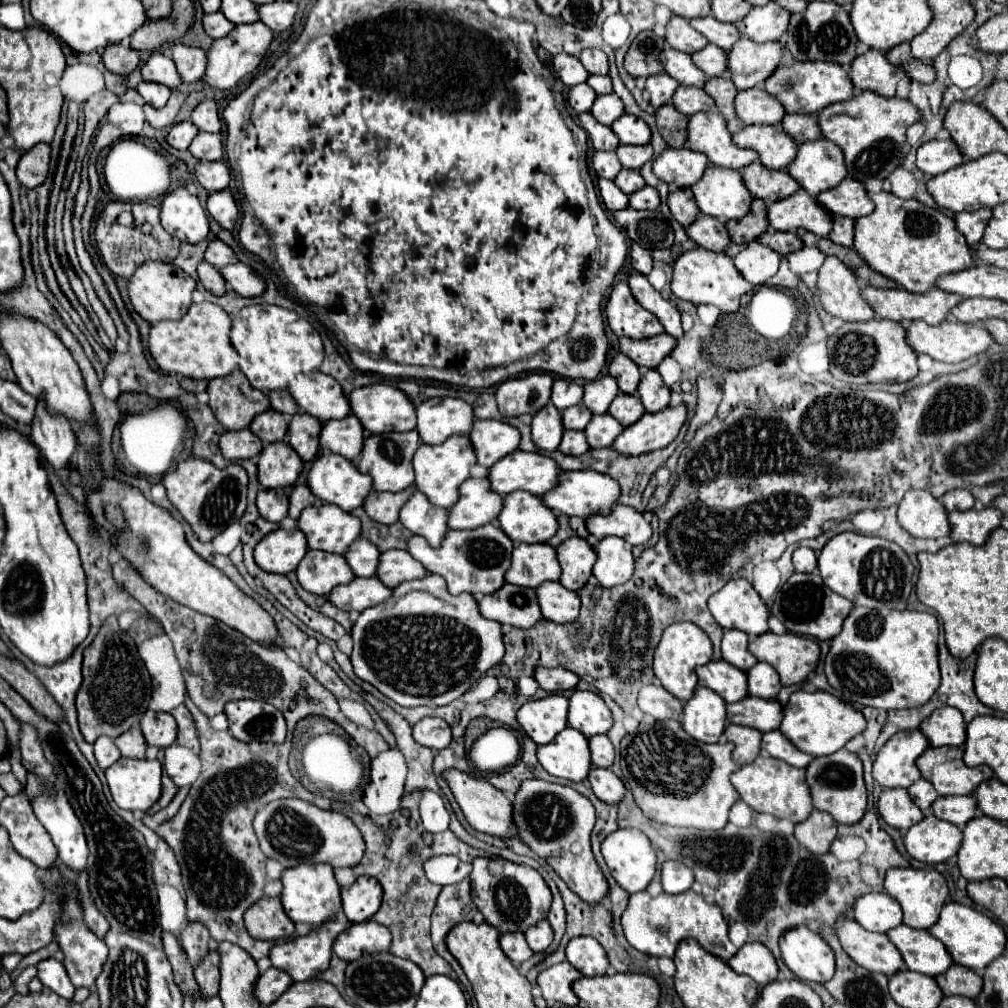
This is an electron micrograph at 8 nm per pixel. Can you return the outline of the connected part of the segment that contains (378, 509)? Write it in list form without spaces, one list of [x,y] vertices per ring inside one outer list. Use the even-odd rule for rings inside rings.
[[[413,486],[403,492],[397,492],[397,494],[371,490],[363,502],[363,508],[371,520],[391,526],[399,520],[399,508],[403,502],[407,502],[411,492],[413,492]]]

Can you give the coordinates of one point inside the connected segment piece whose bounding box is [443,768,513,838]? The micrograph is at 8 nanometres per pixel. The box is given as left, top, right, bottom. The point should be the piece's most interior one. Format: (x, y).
(487, 809)

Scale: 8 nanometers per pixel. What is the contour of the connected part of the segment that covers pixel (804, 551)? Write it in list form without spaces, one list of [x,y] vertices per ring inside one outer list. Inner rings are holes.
[[[797,548],[793,554],[795,572],[815,572],[817,570],[817,554],[811,548]]]

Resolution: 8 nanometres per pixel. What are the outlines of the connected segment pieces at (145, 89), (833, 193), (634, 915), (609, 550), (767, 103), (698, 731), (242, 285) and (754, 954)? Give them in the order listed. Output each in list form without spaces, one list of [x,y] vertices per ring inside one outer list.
[[[141,82],[137,86],[137,92],[145,98],[147,104],[151,104],[153,108],[163,108],[171,96],[171,88],[165,84],[157,84],[157,82]]]
[[[843,180],[843,184],[837,184],[831,190],[825,190],[817,196],[817,202],[835,216],[849,216],[859,218],[873,212],[873,204],[867,196],[867,190],[857,180]]]
[[[687,890],[683,894],[667,894],[661,892],[655,898],[649,898],[649,892],[637,892],[629,896],[629,906],[623,912],[621,926],[625,932],[627,942],[637,948],[639,952],[651,954],[651,956],[667,956],[673,958],[675,946],[685,938],[695,938],[707,952],[729,960],[737,948],[729,942],[727,936],[727,922],[723,920],[719,908],[715,904],[705,902],[705,898],[693,890]]]
[[[607,536],[593,544],[597,560],[593,564],[593,576],[599,580],[603,588],[613,588],[617,584],[625,584],[633,576],[635,560],[631,554],[631,546],[625,540],[615,536]]]
[[[763,86],[739,92],[735,96],[735,114],[745,126],[779,124],[779,120],[785,116],[781,104],[777,100],[771,100],[771,96],[763,92]]]
[[[697,686],[693,698],[685,702],[681,724],[699,742],[719,742],[727,724],[725,702],[719,694]]]
[[[231,264],[231,266],[225,266],[221,270],[221,276],[225,278],[227,284],[231,284],[231,288],[245,296],[245,298],[253,298],[253,296],[259,296],[265,292],[265,282],[245,264]]]
[[[751,942],[751,944],[745,944],[743,948],[739,948],[739,952],[729,960],[729,966],[737,974],[751,976],[759,986],[765,986],[765,984],[777,980],[777,974],[779,974],[775,956],[771,954],[771,950],[767,946],[763,946],[759,942]]]

